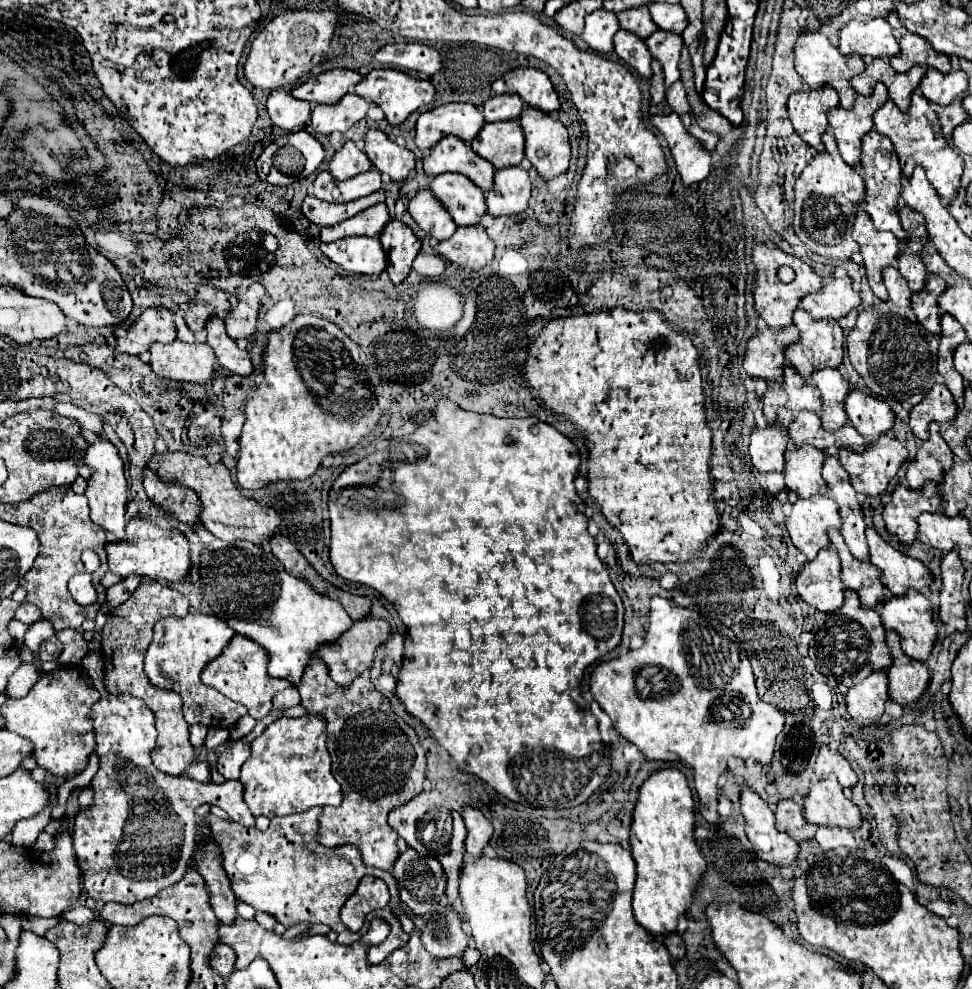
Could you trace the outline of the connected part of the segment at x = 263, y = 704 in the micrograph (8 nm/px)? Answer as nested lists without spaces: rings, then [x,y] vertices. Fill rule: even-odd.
[[[234,635],[232,641],[228,643],[228,647],[222,651],[222,655],[212,659],[204,667],[200,679],[202,679],[204,685],[210,685],[210,687],[218,689],[222,695],[230,697],[232,701],[242,703],[256,721],[260,721],[262,717],[266,717],[270,713],[272,695],[276,691],[282,691],[282,689],[292,685],[286,679],[274,679],[266,673],[264,649],[260,645],[256,645],[254,641],[250,641],[248,637],[244,637],[244,635]]]

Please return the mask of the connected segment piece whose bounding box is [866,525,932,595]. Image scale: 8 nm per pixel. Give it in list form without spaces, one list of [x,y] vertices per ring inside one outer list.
[[[870,525],[866,529],[866,539],[868,539],[868,547],[870,547],[870,561],[882,571],[882,585],[890,591],[890,593],[902,593],[908,587],[914,589],[922,589],[928,587],[932,581],[932,575],[928,571],[928,567],[918,561],[912,559],[900,551],[896,551],[890,543],[886,543],[876,529]]]

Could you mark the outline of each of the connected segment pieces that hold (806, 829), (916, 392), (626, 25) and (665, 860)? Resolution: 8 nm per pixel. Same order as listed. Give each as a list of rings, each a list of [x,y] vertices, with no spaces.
[[[784,799],[776,807],[776,827],[778,831],[788,833],[796,841],[808,841],[814,837],[816,829],[812,823],[806,823],[802,807],[792,799]]]
[[[886,267],[882,269],[882,277],[890,299],[880,301],[878,305],[872,305],[858,315],[854,331],[850,331],[846,337],[846,347],[854,369],[860,373],[872,395],[884,399],[884,403],[888,403],[896,413],[892,427],[894,437],[914,453],[916,441],[912,431],[908,431],[908,413],[938,379],[938,369],[934,367],[938,357],[938,339],[936,335],[930,335],[930,331],[926,331],[922,325],[918,325],[918,319],[910,307],[912,291],[908,289],[898,269]]]
[[[636,7],[636,9],[630,9],[630,11],[622,11],[616,17],[618,17],[618,23],[620,23],[622,29],[632,31],[640,39],[646,39],[648,35],[652,35],[658,29],[650,19],[648,7]]]
[[[658,769],[638,789],[630,823],[630,845],[636,861],[634,917],[652,935],[676,931],[678,915],[686,913],[692,893],[706,871],[706,861],[694,841],[694,799],[686,777],[674,769]]]

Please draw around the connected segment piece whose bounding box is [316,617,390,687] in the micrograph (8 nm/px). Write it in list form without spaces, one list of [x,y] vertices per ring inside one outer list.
[[[366,617],[360,621],[354,621],[350,631],[342,633],[342,639],[338,639],[338,643],[330,643],[330,645],[322,645],[318,647],[318,657],[328,665],[330,669],[330,677],[340,685],[340,687],[348,687],[352,683],[354,677],[362,675],[364,671],[370,669],[370,663],[374,661],[374,651],[378,645],[382,645],[390,635],[390,625],[384,619],[374,619],[374,617]]]

